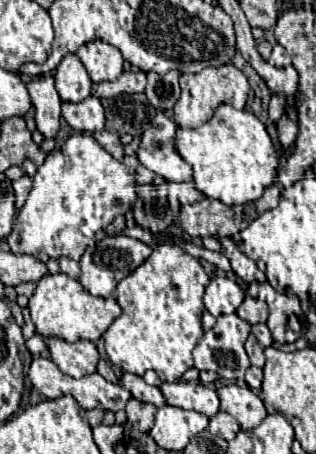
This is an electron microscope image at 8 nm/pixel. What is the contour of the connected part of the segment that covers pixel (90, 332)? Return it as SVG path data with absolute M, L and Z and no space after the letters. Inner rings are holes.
M46 274L34 294L30 296L28 310L32 316L32 322L36 326L36 332L42 338L62 338L66 342L76 342L76 340L90 340L96 342L108 326L122 314L122 308L116 304L112 298L96 298L88 294L78 280L72 280L66 274Z

